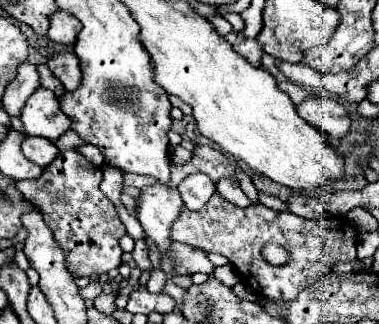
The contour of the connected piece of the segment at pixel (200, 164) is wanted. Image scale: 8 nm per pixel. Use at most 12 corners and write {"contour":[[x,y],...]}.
{"contour":[[195,146],[189,162],[171,164],[169,186],[193,172],[213,182],[235,176],[237,162],[211,146]]}

